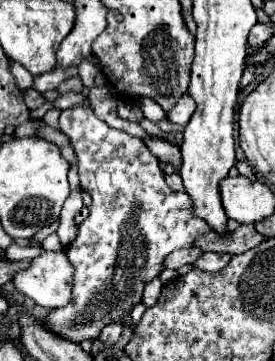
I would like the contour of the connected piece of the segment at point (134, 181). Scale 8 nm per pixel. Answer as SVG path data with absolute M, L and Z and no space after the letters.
M84 105L70 107L60 115L60 129L70 137L72 147L78 155L78 175L82 189L90 193L92 205L90 215L78 225L76 241L66 249L70 263L74 265L72 301L64 307L52 309L42 321L54 335L68 339L72 343L82 343L86 339L98 339L100 331L108 323L122 323L124 313L130 315L134 305L142 301L142 291L146 283L158 277L164 269L164 259L176 249L194 247L196 239L210 231L210 225L194 215L192 199L186 191L172 191L164 183L164 171L158 159L148 151L146 143L124 131L108 127L94 111Z

